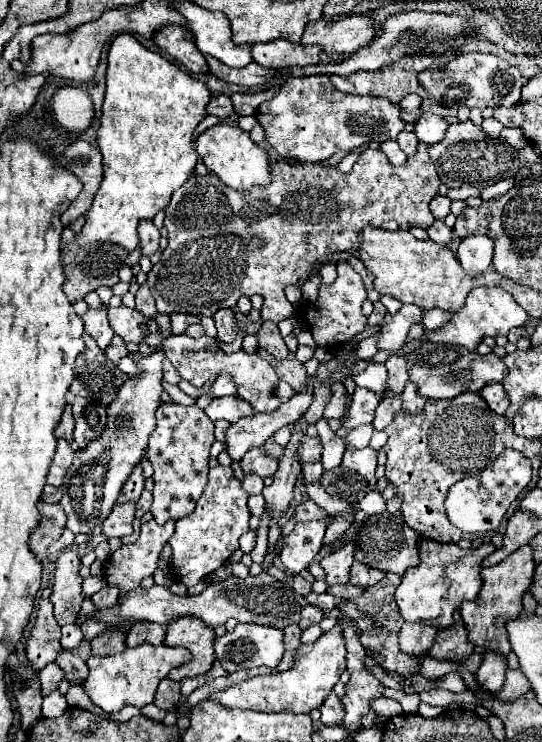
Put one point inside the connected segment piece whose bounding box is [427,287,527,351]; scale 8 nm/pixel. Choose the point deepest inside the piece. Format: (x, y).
(491, 311)

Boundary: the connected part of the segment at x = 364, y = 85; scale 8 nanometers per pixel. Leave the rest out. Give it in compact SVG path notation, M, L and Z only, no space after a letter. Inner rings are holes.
M407 55L407 57L401 57L399 61L391 63L391 65L383 65L383 69L377 69L377 71L357 71L357 73L351 73L349 77L339 77L339 75L333 75L331 77L331 83L341 91L341 93L351 93L351 95L373 95L373 97L385 97L389 99L393 105L399 105L399 101L407 95L407 93L417 93L423 103L421 103L421 111L431 111L431 97L427 95L427 91L419 85L417 81L417 73L427 69L429 65L433 65L437 61L435 55Z

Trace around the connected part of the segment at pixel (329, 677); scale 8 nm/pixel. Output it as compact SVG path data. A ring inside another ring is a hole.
M335 625L329 633L323 633L315 643L299 645L291 669L273 675L259 675L243 683L231 685L225 691L213 693L211 699L229 709L239 707L239 709L251 709L263 713L281 713L281 711L311 713L313 709L321 707L325 697L331 693L333 685L339 681L339 675L345 671L345 653L347 651L343 643L343 631L339 625Z

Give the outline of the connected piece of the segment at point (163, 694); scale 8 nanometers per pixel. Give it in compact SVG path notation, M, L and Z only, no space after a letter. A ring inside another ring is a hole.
M163 679L159 683L159 689L157 689L157 695L155 695L155 705L161 707L161 709L171 709L179 703L181 699L181 683L175 683L171 679Z

